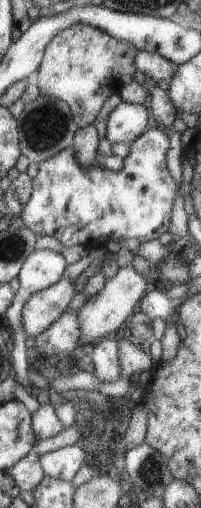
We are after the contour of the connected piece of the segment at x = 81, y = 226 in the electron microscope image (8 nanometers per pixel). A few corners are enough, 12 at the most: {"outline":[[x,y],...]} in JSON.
{"outline":[[154,127],[116,172],[72,146],[37,164],[19,214],[87,248],[166,233],[176,189]]}

